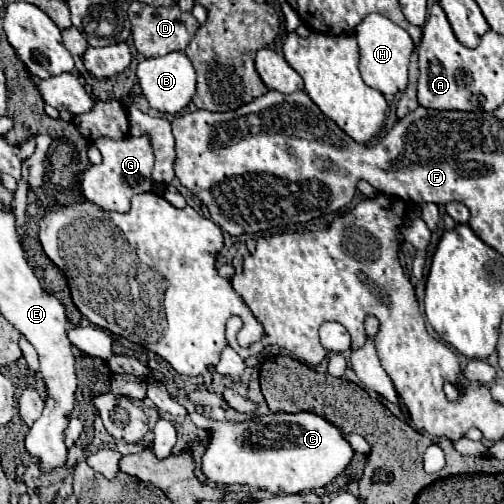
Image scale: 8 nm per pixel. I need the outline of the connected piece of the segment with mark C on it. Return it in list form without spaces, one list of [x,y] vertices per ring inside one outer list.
[[[196,411],[189,415],[192,423],[198,429],[210,433],[200,467],[202,467],[202,473],[206,475],[208,483],[214,483],[214,485],[250,485],[250,487],[256,487],[256,489],[262,489],[268,493],[300,495],[306,491],[316,491],[316,489],[332,483],[338,475],[342,475],[342,471],[348,467],[348,463],[354,457],[354,451],[344,441],[342,431],[314,413],[276,411],[276,413],[260,415],[254,419],[246,419],[240,423],[216,421],[216,419],[210,419]]]

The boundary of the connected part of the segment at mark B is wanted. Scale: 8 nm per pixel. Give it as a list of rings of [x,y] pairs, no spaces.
[[[180,51],[168,53],[164,57],[156,57],[156,59],[140,61],[136,75],[150,107],[164,115],[178,115],[180,111],[184,111],[196,93],[196,71],[190,59]]]

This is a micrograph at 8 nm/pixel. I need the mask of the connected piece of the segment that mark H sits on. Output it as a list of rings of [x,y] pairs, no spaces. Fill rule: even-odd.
[[[370,13],[358,27],[356,39],[360,45],[360,73],[366,85],[378,89],[384,95],[402,93],[408,85],[408,63],[414,49],[410,35],[384,15]]]

